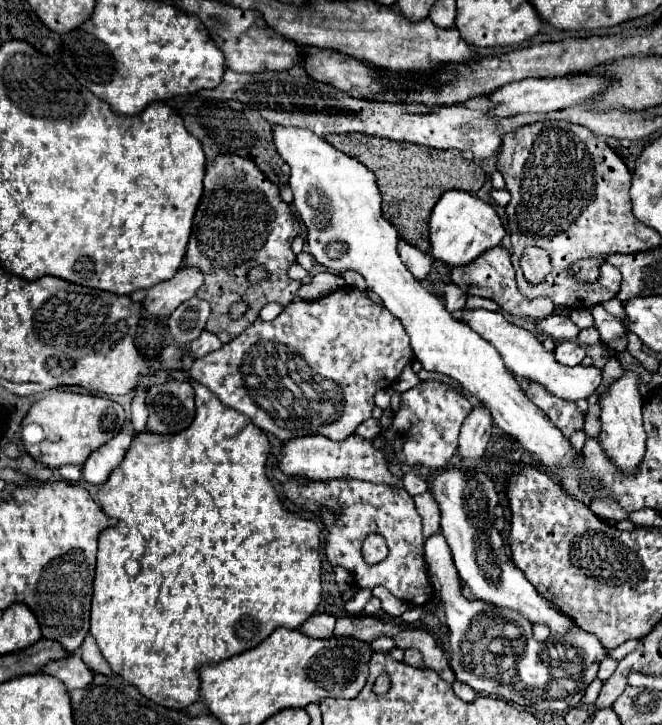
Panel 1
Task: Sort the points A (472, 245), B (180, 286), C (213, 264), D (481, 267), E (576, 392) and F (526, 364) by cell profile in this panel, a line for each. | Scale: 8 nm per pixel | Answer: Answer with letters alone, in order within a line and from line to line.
A
B
C
D
E F

